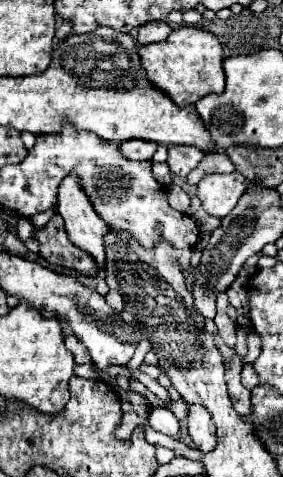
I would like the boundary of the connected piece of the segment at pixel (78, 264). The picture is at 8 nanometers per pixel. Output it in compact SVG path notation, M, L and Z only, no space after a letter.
M54 214L44 228L36 228L34 238L40 244L38 256L44 258L46 262L60 264L62 268L76 270L90 278L98 276L100 268L96 266L96 262L92 262L92 256L84 254L84 250L80 250L78 246L72 246L72 242L68 240L60 214Z

